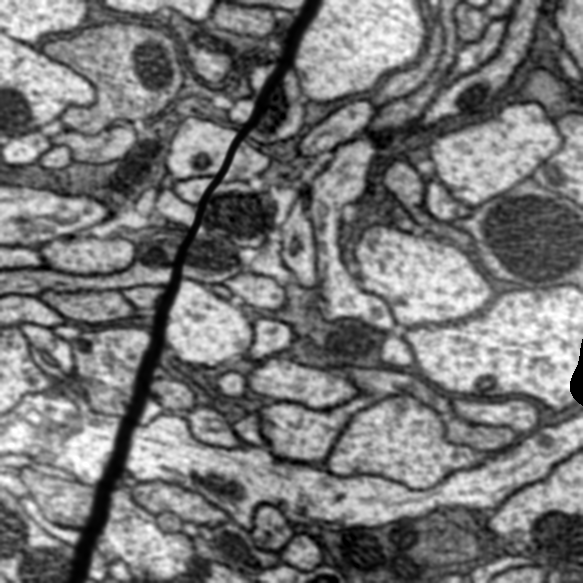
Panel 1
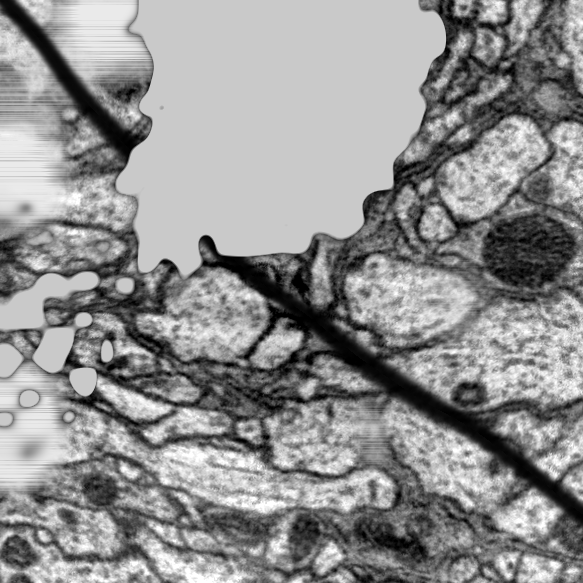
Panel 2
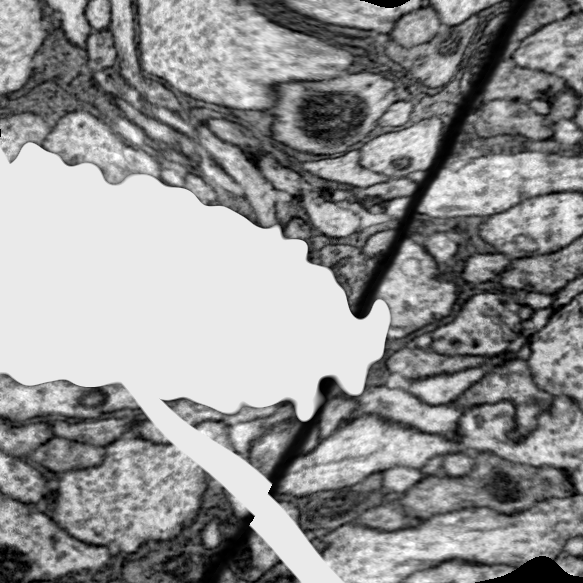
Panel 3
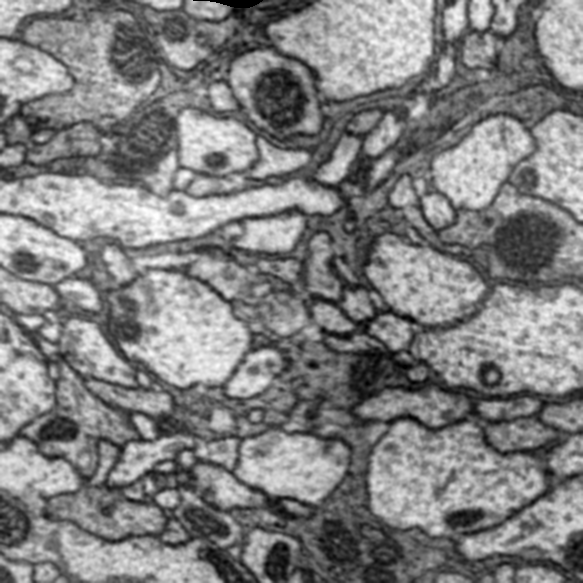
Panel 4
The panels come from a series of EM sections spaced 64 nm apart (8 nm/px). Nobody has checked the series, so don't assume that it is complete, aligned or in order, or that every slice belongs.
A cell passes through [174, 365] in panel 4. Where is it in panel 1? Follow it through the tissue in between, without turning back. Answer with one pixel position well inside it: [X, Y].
[206, 332]

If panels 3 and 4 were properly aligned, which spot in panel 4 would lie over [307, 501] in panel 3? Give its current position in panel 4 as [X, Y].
[242, 524]

